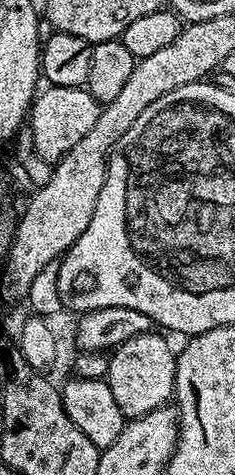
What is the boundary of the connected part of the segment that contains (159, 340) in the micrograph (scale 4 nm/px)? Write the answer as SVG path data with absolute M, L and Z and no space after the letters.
M164 333L140 334L116 347L109 357L107 381L115 404L126 419L142 418L155 408L166 405L174 397L177 385L177 354L169 347Z

